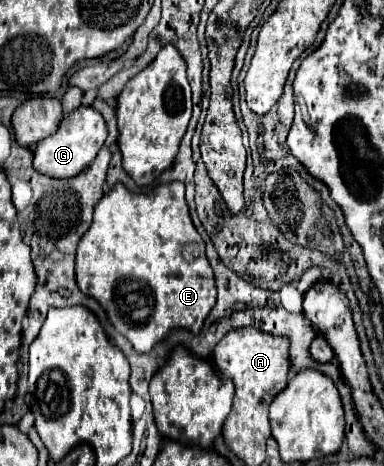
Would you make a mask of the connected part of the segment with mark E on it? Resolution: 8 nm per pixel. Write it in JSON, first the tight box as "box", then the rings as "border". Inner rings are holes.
{"box":[76,184,216,352],"border":[[[116,184],[96,206],[90,230],[78,242],[76,254],[78,288],[98,300],[112,326],[134,346],[136,352],[150,352],[172,330],[182,328],[198,334],[216,302],[214,270],[204,254],[204,240],[192,224],[184,200],[184,184],[158,184],[146,194],[134,194],[124,184]]]}

